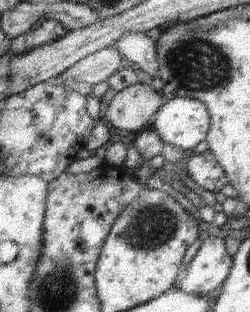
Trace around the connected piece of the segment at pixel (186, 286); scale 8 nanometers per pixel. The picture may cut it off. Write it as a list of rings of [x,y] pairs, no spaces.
[[[208,234],[202,239],[198,254],[190,261],[185,273],[177,278],[177,290],[205,295],[220,290],[233,268],[233,256],[228,254],[224,236]]]

